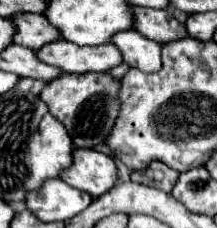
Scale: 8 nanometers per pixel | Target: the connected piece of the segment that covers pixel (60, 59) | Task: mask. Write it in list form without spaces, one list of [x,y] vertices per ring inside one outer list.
[[[65,39],[35,49],[35,57],[67,73],[89,73],[89,71],[103,73],[121,63],[121,53],[119,49],[115,49],[113,43],[81,47]]]

